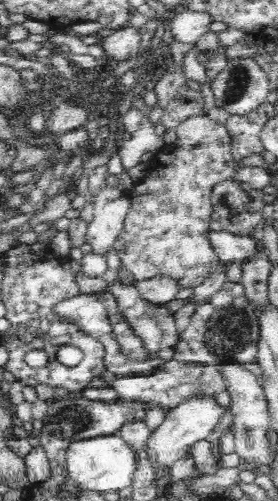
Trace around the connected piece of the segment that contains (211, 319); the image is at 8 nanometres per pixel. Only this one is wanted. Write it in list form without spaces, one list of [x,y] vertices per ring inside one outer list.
[[[227,280],[204,305],[195,308],[191,322],[179,338],[173,358],[177,361],[214,366],[228,361],[242,364],[256,362],[260,327],[257,310],[248,299],[243,284]]]

